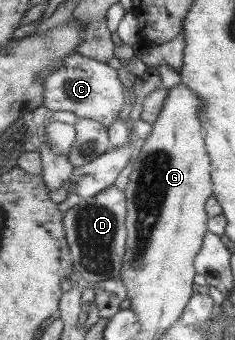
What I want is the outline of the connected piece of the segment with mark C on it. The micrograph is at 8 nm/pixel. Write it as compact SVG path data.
M78 52L66 56L64 63L58 69L46 75L42 86L41 94L48 113L70 111L78 120L87 118L106 128L118 117L124 103L123 91L116 70L106 63L86 58Z

